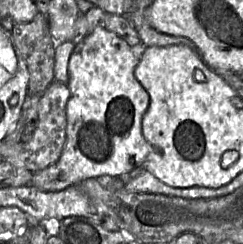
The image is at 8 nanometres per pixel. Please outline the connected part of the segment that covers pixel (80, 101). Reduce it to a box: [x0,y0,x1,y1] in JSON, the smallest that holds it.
[30,28,150,192]

